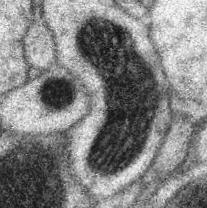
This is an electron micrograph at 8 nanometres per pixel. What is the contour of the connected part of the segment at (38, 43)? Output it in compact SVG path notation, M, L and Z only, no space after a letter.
M33 21L29 25L23 36L23 50L31 68L46 71L56 64L53 36L43 22Z

